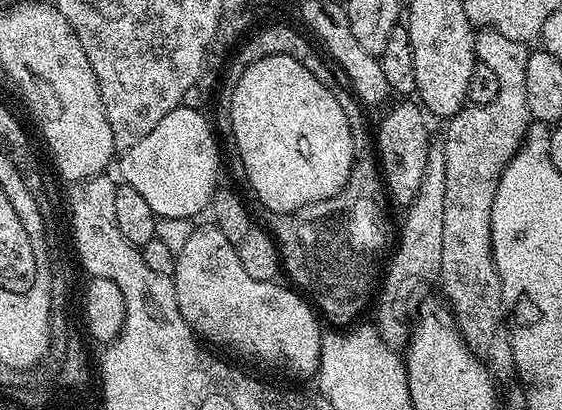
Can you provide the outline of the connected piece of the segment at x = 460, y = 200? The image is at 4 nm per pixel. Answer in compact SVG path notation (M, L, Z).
M483 28L475 35L474 54L477 63L488 66L496 73L496 86L498 87L496 90L496 98L492 98L492 102L488 102L488 106L480 106L479 104L463 106L455 116L449 117L447 124L450 125L446 128L446 141L441 141L440 144L440 147L444 150L444 242L442 243L442 271L440 273L440 285L442 284L443 294L441 293L441 295L448 301L448 307L454 314L454 323L457 324L466 345L469 346L476 355L481 357L482 363L485 364L491 372L497 374L499 377L508 374L511 375L511 373L514 372L514 359L512 358L510 328L506 324L506 307L502 301L502 291L500 290L500 274L494 265L494 251L492 250L492 242L490 241L490 215L492 214L492 202L496 198L496 190L498 189L502 172L506 169L508 162L513 156L518 153L518 149L522 147L532 123L530 110L528 108L528 93L526 92L526 71L528 70L528 58L530 57L530 53L531 49L527 47L523 41L504 38L504 34L494 32L491 28Z

